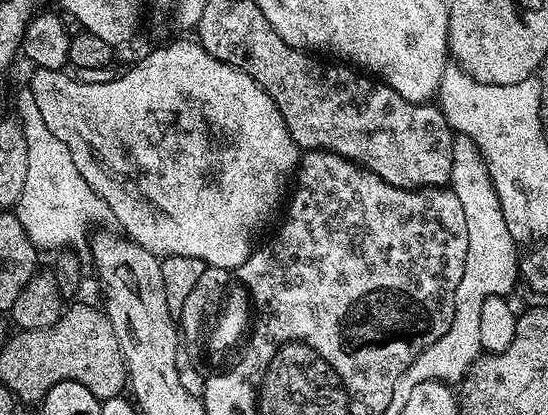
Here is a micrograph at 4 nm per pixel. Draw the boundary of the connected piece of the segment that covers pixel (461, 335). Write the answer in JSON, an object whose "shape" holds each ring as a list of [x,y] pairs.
{"shape":[[[466,137],[456,138],[449,187],[461,201],[461,209],[465,209],[465,226],[469,228],[469,253],[465,253],[465,269],[461,273],[461,285],[457,285],[453,325],[449,325],[441,341],[433,341],[433,345],[429,345],[429,349],[422,351],[413,365],[405,369],[398,385],[398,390],[403,393],[412,391],[425,381],[458,384],[483,351],[481,305],[494,295],[506,296],[507,291],[513,290],[515,282],[521,279],[520,248],[513,233],[509,233],[509,225],[505,225],[505,213],[501,213],[501,201],[497,201],[485,161],[474,143]]]}

